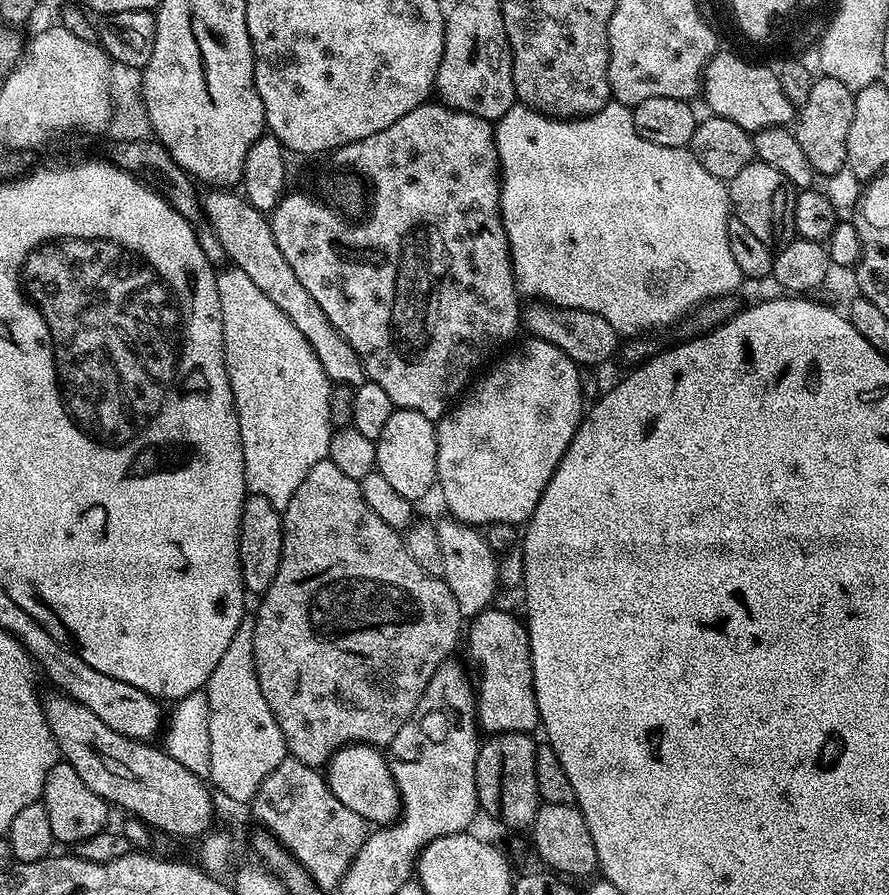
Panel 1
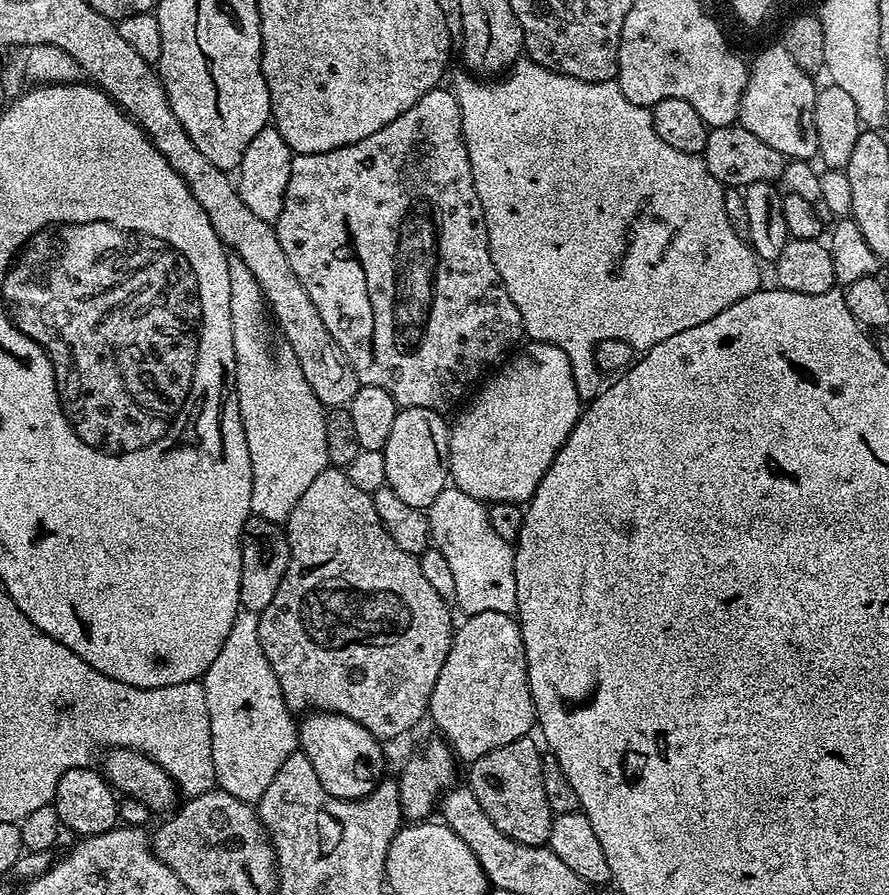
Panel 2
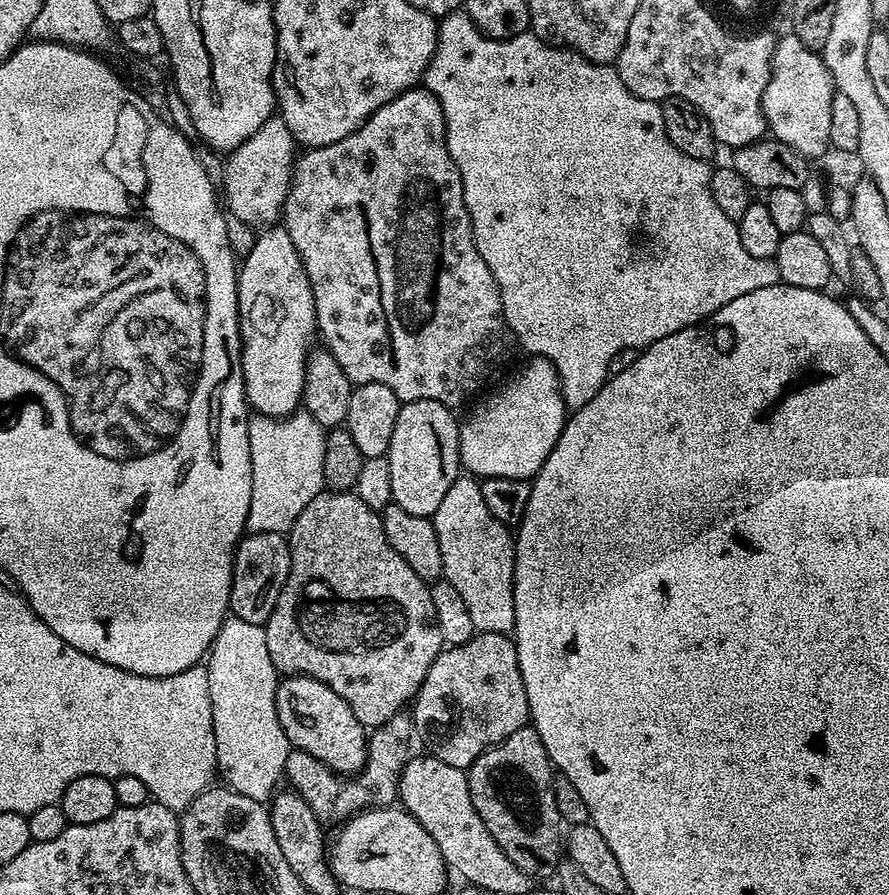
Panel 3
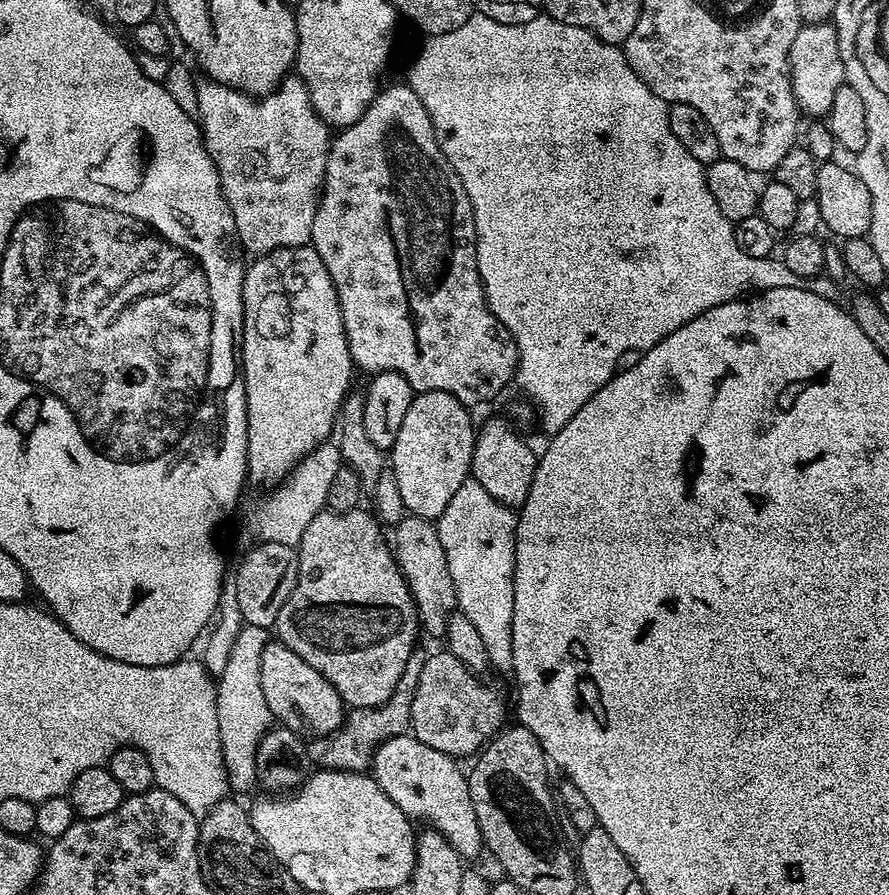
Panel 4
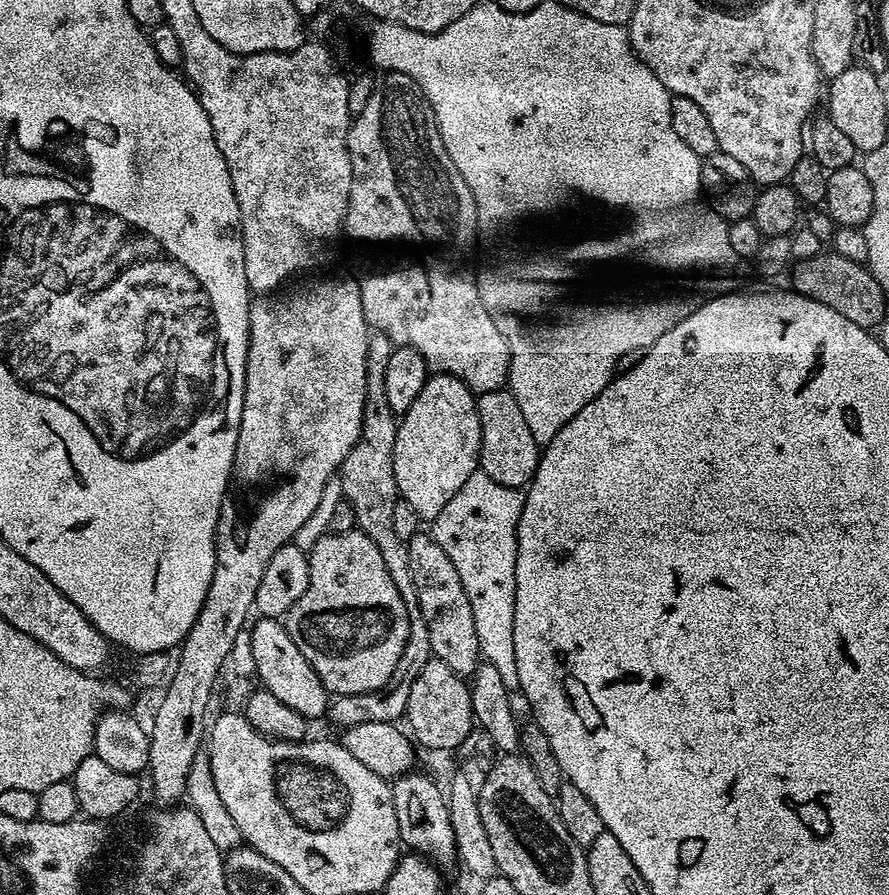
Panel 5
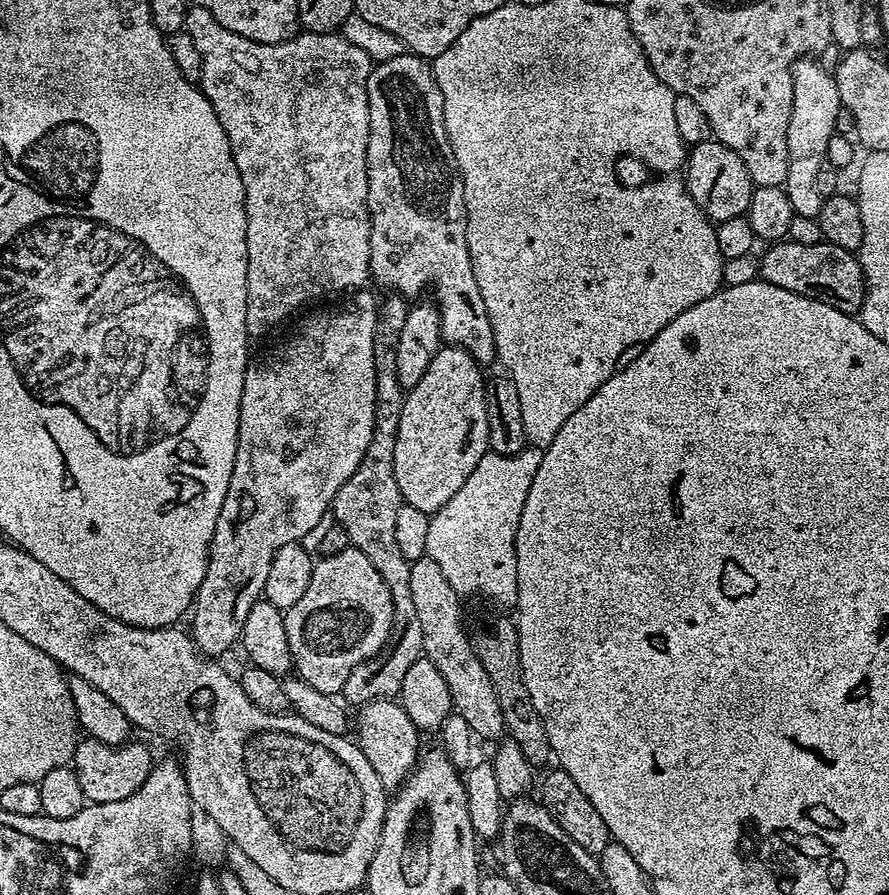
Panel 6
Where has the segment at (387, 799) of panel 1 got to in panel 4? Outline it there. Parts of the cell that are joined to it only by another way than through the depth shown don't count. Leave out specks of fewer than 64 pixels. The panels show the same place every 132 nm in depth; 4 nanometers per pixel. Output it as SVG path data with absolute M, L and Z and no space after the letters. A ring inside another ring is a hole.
M270 642L266 650L262 650L262 695L275 723L297 734L303 733L305 728L313 737L325 736L344 724L346 705L338 690L334 690L310 662L302 662L285 644Z

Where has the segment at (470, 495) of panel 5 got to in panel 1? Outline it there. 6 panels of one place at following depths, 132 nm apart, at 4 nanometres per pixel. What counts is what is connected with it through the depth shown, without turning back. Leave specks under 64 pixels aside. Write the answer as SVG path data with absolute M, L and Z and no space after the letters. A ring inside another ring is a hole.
M445 518L435 521L438 530L438 546L442 546L442 579L450 586L454 602L458 602L461 617L471 618L484 611L496 596L496 583L500 580L498 557L486 542L479 527L463 524L460 520Z

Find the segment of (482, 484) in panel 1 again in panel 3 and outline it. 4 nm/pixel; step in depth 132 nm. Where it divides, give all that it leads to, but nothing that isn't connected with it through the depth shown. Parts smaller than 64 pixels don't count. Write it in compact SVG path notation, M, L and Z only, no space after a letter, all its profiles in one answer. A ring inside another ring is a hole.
M540 356L531 357L527 362L529 364L521 372L514 373L497 392L490 393L485 400L477 399L471 405L472 413L465 420L463 417L460 424L460 463L465 473L486 480L514 478L531 481L546 462L550 450L554 450L566 419L560 375L549 360L543 360Z

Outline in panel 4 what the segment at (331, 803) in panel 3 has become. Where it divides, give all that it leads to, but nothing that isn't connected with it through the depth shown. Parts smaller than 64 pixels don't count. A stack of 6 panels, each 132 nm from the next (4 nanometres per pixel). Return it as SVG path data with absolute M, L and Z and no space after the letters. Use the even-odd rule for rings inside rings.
M414 650L410 654L410 662L406 662L406 670L402 670L402 678L398 678L398 686L394 686L394 694L382 706L373 708L353 708L345 715L344 724L325 736L318 736L307 741L307 759L320 770L329 772L364 772L371 769L376 747L395 736L403 736L412 726L412 703L418 690L418 678L422 678L422 666L425 653Z

